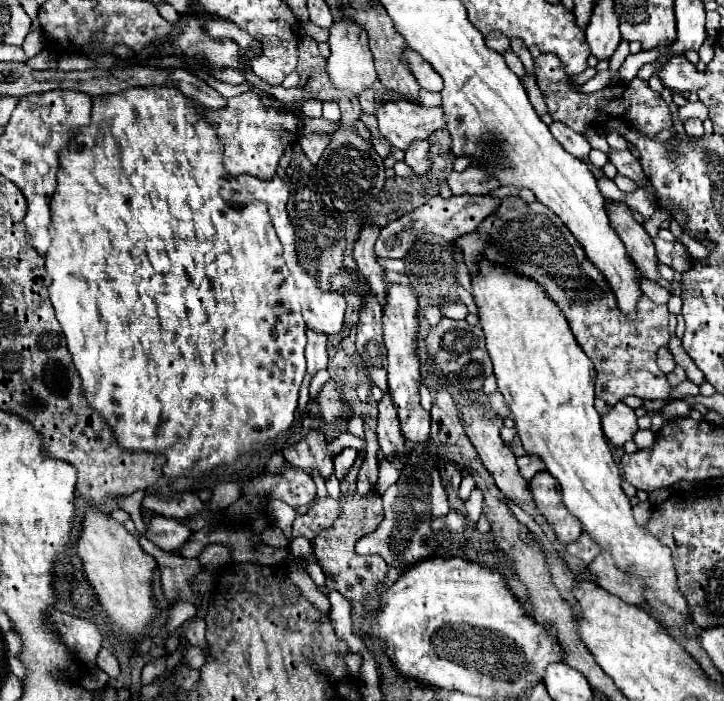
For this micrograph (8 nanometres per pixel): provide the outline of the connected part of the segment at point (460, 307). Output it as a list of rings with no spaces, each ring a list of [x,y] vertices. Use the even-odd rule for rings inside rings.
[[[442,302],[440,310],[442,310],[444,316],[448,316],[452,320],[464,320],[466,314],[468,314],[468,310],[462,302]]]

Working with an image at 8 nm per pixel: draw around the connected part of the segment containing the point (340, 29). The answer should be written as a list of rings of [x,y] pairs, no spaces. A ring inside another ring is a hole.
[[[340,20],[340,22],[334,22],[330,26],[330,58],[328,58],[328,64],[326,64],[326,72],[328,72],[328,78],[332,80],[332,84],[340,90],[350,90],[354,92],[356,96],[360,96],[364,90],[372,88],[378,80],[376,76],[376,70],[374,70],[374,60],[372,60],[372,52],[368,48],[368,36],[366,32],[356,26],[352,20]]]

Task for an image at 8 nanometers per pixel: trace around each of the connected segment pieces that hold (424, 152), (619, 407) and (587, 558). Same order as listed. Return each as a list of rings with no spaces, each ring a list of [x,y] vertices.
[[[416,140],[410,144],[410,148],[406,150],[406,158],[404,162],[416,172],[416,174],[424,174],[430,168],[430,160],[428,160],[428,140]]]
[[[620,402],[608,414],[602,416],[602,428],[604,428],[604,436],[614,446],[624,446],[624,442],[632,440],[634,432],[638,430],[636,414],[632,408],[628,408],[624,402]]]
[[[582,534],[576,542],[572,542],[572,544],[568,544],[566,546],[566,552],[570,554],[570,556],[576,556],[576,558],[580,558],[586,566],[600,554],[600,550],[598,550],[598,546],[594,546],[594,542],[592,540],[588,540],[588,536],[586,534]]]

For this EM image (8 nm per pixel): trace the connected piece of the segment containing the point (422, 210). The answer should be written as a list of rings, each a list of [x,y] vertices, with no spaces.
[[[432,196],[424,206],[412,210],[410,214],[398,218],[396,222],[390,222],[380,230],[380,236],[376,240],[376,256],[380,258],[406,258],[412,246],[418,242],[420,236],[424,234],[438,234],[446,242],[452,242],[454,238],[474,232],[476,226],[490,216],[498,208],[500,200],[492,196],[450,196],[444,200],[442,196]]]

